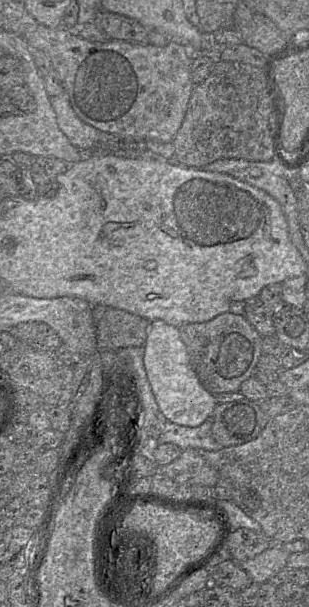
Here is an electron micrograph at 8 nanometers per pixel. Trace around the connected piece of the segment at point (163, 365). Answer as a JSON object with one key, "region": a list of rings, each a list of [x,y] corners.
{"region":[[[154,320],[149,324],[143,346],[147,378],[159,410],[166,419],[178,425],[198,427],[210,418],[217,404],[215,397],[201,384],[179,329],[163,320]]]}

